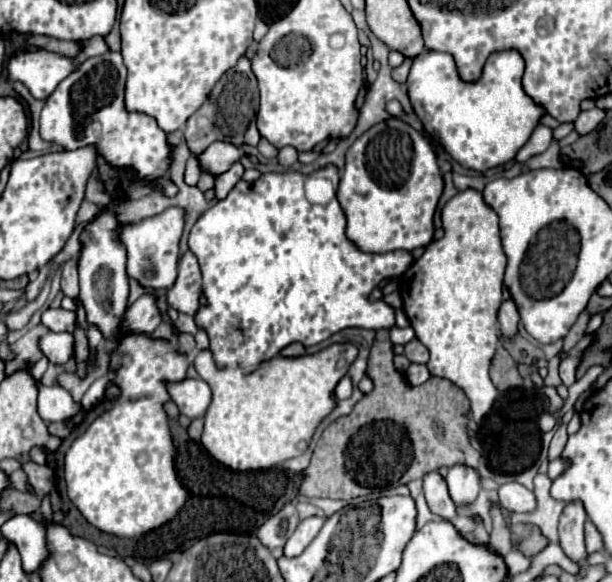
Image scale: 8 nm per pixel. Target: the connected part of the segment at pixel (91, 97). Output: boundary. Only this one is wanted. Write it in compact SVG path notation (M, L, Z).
M106 51L104 55L86 59L66 81L58 85L58 89L46 99L46 105L40 115L40 135L50 143L58 143L64 149L78 149L84 145L96 145L100 157L116 165L119 171L129 173L133 179L143 180L154 187L164 187L166 195L176 195L176 187L168 181L168 145L166 133L156 125L156 121L142 113L128 113L124 109L124 81L126 67L122 63L120 53Z

